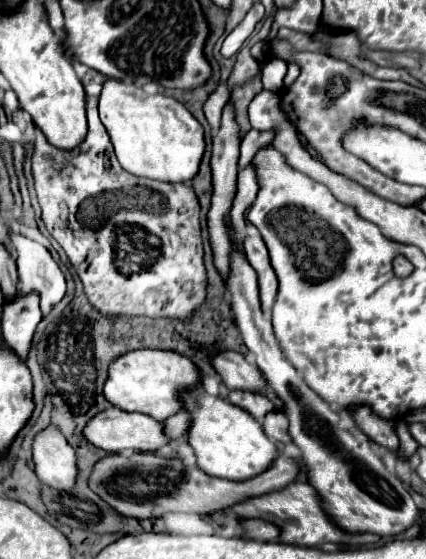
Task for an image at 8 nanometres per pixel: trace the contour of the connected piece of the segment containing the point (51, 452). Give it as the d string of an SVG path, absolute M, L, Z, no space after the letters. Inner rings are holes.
M46 428L34 438L34 470L42 484L58 490L72 492L80 476L76 452L70 448L58 428Z

